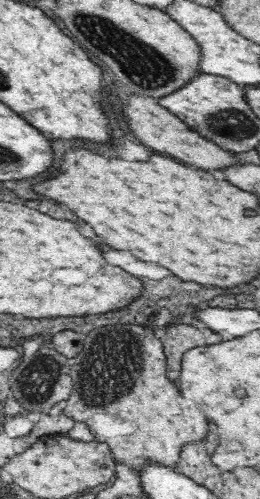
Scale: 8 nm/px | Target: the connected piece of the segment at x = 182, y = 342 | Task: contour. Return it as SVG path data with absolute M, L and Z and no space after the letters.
M175 324L154 333L164 346L166 376L174 383L180 378L181 361L188 350L203 345L219 344L223 340L220 333L207 326L199 330L193 326Z

